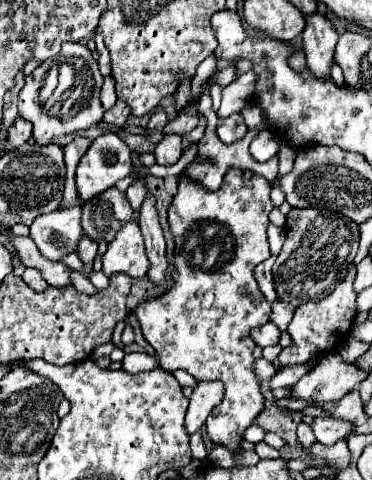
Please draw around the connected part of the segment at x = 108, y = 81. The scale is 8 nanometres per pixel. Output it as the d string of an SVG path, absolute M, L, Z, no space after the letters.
M104 77L104 83L102 83L102 89L100 89L100 103L110 109L114 103L116 103L116 93L114 93L114 79L112 77Z

